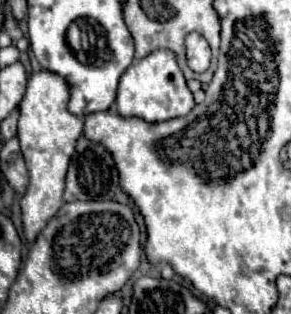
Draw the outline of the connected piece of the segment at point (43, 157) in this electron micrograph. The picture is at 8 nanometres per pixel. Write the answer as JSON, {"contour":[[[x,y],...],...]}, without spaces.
{"contour":[[[50,71],[32,73],[28,79],[26,95],[20,103],[18,119],[18,139],[28,167],[30,183],[26,193],[20,199],[22,211],[22,229],[28,243],[36,241],[36,235],[46,227],[46,223],[58,213],[64,205],[64,179],[70,165],[70,159],[76,149],[76,141],[82,135],[84,121],[78,115],[68,111],[68,83]]]}

